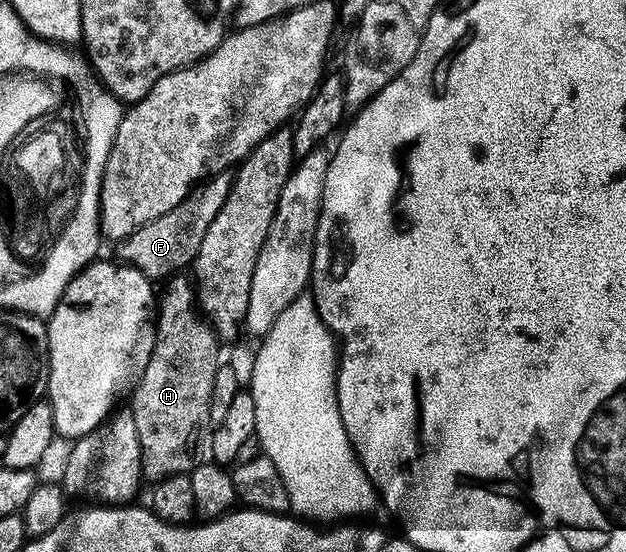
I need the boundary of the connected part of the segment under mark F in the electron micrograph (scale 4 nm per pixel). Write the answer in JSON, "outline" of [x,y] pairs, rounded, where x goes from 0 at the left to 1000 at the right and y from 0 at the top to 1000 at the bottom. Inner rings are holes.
{"outline":[[[343,315],[339,322],[313,335],[308,344],[273,384],[260,384],[254,399],[241,399],[241,406],[228,406],[209,428],[185,440],[185,466],[195,476],[214,482],[228,500],[241,507],[268,505],[272,500],[294,491],[307,476],[318,457],[318,442],[324,442],[324,428],[331,428],[331,413],[337,413],[337,399],[356,377],[356,362],[363,362],[363,348],[372,332],[372,315]]]}

